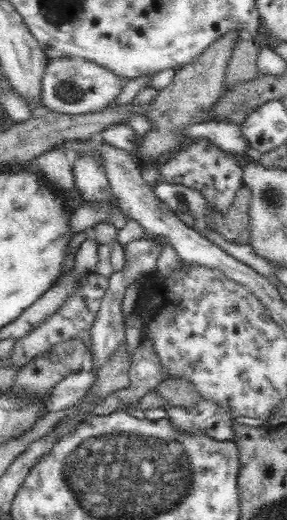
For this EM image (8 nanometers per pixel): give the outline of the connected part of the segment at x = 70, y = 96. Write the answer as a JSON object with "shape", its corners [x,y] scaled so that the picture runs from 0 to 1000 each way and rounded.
{"shape":[[[258,110],[171,113],[150,154],[150,200],[164,210],[220,219],[307,219],[369,210],[404,198],[443,160],[443,150],[321,115]]]}

